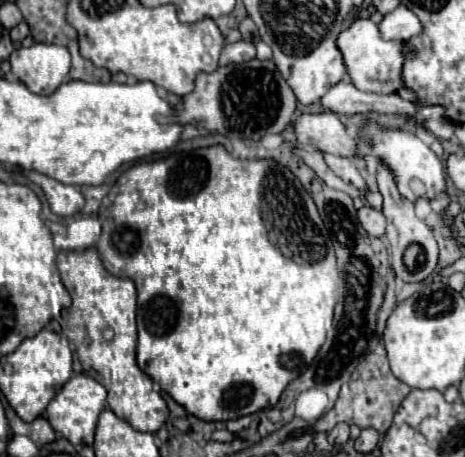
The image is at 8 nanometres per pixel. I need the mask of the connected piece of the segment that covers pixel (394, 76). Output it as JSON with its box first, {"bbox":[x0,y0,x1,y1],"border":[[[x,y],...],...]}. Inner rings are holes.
{"bbox":[337,20,405,94],"border":[[[355,20],[347,30],[343,30],[337,38],[337,46],[343,54],[347,72],[353,80],[353,84],[359,90],[367,90],[367,92],[377,92],[377,94],[395,94],[399,88],[405,88],[403,78],[401,78],[401,70],[403,70],[403,62],[405,62],[405,52],[403,52],[403,44],[405,42],[389,42],[381,38],[379,26],[371,20]],[[375,80],[379,82],[387,82],[389,86],[375,86]]]}

